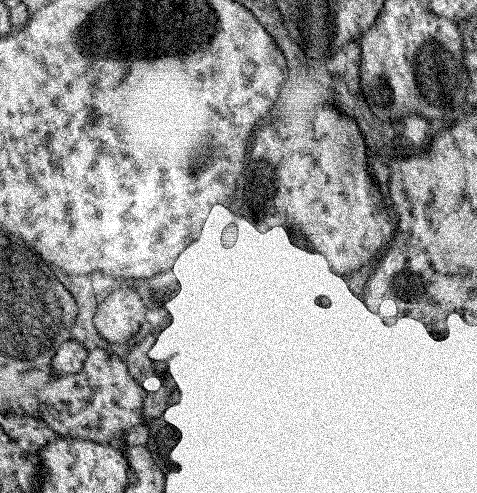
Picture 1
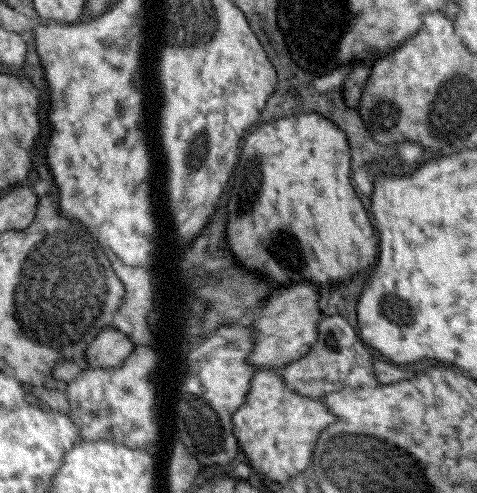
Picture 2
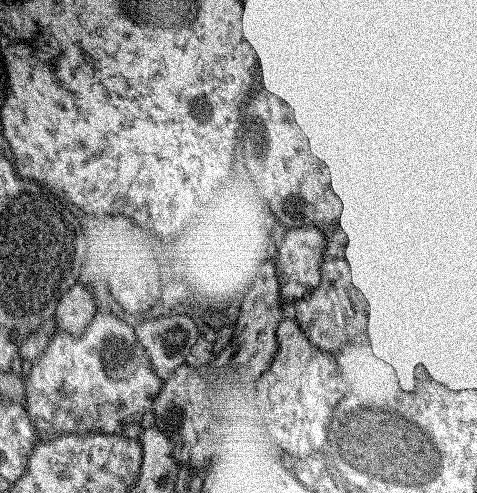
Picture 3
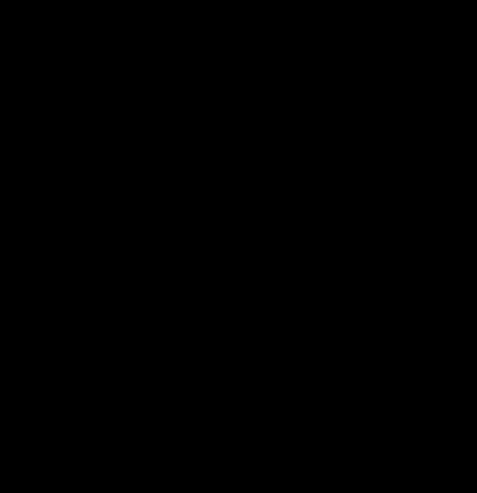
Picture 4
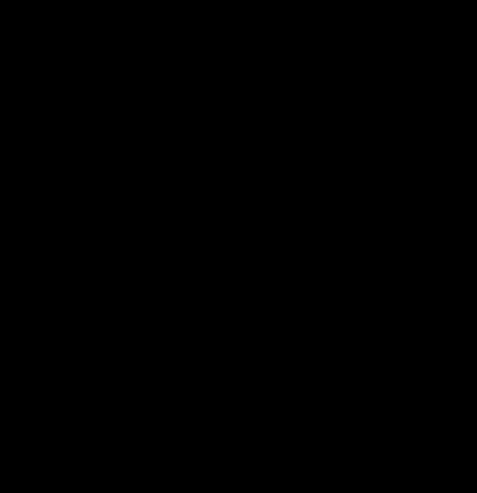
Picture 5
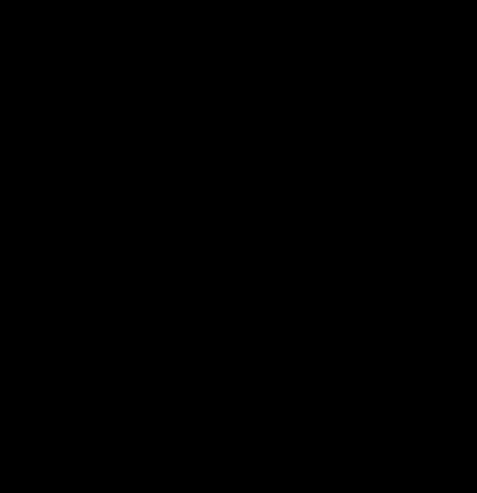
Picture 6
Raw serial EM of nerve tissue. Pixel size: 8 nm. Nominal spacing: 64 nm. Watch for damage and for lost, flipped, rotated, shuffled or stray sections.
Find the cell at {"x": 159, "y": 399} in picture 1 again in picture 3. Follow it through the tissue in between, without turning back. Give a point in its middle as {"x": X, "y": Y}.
{"x": 168, "y": 340}

